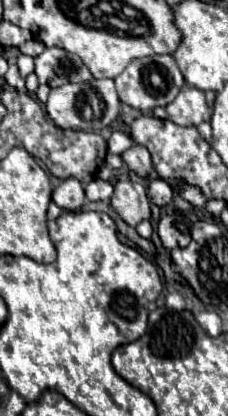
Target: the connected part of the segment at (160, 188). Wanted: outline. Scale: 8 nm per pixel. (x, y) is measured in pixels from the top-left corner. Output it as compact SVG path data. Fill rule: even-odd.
M163 178L151 180L151 184L149 184L149 198L157 206L167 206L171 202L171 198L173 198L171 184L167 180L163 180Z

